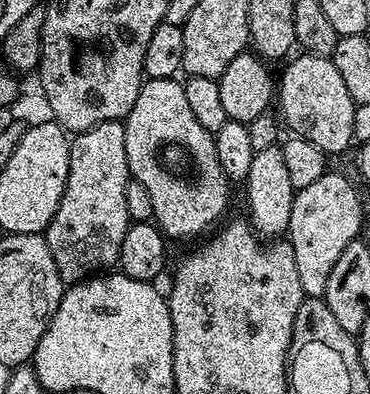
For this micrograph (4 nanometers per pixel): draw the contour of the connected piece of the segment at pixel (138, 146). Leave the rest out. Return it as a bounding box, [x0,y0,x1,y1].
[124,77,232,240]

